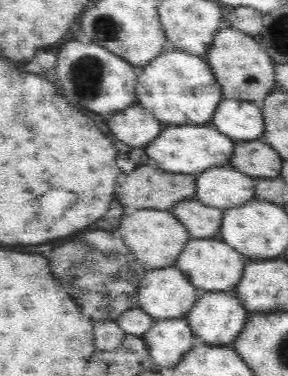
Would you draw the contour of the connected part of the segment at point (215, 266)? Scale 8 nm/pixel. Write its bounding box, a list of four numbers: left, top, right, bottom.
[175,238,250,292]

